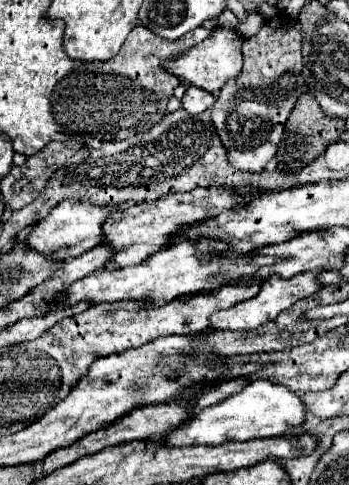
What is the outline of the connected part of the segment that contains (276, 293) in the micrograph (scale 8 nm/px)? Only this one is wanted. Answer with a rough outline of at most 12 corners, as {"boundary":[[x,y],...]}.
{"boundary":[[319,271],[269,279],[259,293],[209,319],[211,329],[249,331],[313,295]]}

